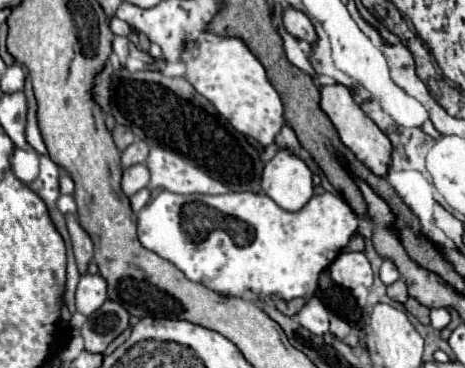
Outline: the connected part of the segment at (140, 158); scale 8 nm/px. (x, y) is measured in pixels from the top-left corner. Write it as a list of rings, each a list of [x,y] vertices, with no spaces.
[[[136,141],[126,151],[122,151],[122,165],[130,167],[130,165],[136,165],[136,163],[144,163],[148,153],[150,153],[148,143],[146,141]]]

